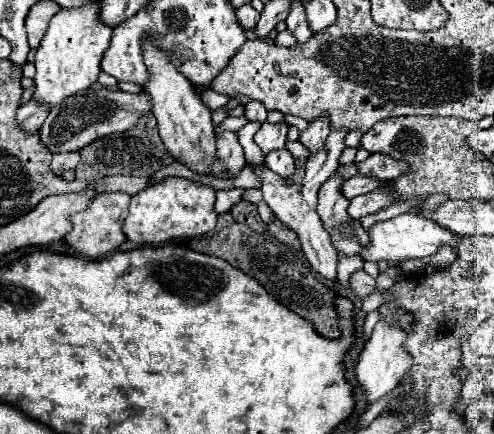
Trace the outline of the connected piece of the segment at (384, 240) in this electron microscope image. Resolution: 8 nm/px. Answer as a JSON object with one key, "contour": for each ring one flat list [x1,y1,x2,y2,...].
{"contour":[[404,213,404,215,394,217,390,221,378,221,370,227,368,235,370,235,370,245,362,251,362,259,364,261,374,261,374,263,384,259,390,265,396,265,398,261,404,261,404,259,430,257,444,245,448,245,452,249,458,249,458,241,462,239,460,235,452,233,450,229,440,227,438,223,426,219,418,213]]}

